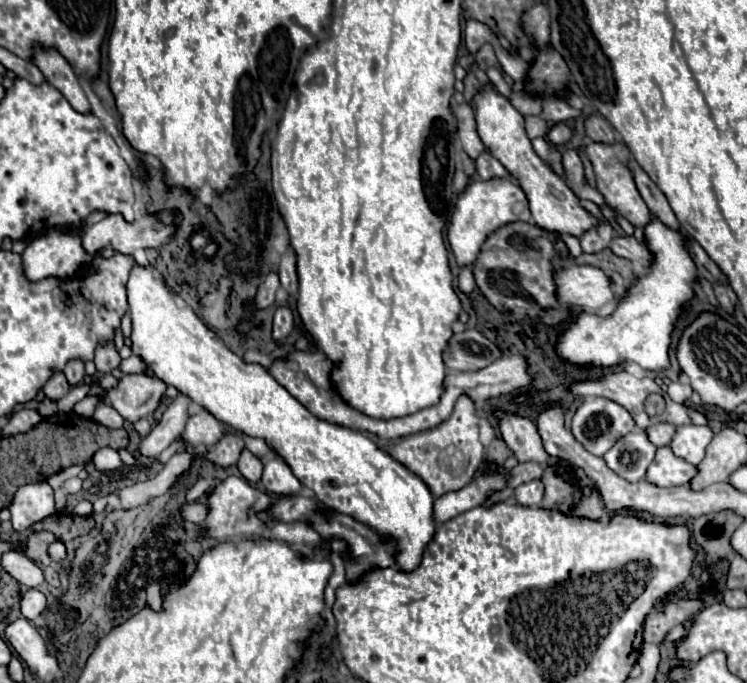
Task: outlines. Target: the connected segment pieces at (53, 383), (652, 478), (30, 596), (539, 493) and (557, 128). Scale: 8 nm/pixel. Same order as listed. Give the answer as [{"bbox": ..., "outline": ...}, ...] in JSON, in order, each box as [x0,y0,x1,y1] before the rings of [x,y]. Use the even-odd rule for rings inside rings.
[{"bbox":[44,371,70,401],"outline":[[[54,371],[52,377],[44,385],[44,395],[54,399],[54,401],[58,401],[60,397],[64,397],[68,393],[68,389],[70,389],[70,385],[68,385],[64,373],[62,371]]]},{"bbox":[646,447,698,487],"outline":[[[660,447],[656,451],[654,463],[648,467],[646,481],[658,487],[674,487],[690,483],[698,475],[698,467],[686,463],[682,457],[676,457],[670,447]]]},{"bbox":[20,589,46,621],"outline":[[[28,589],[20,599],[20,611],[28,621],[34,621],[46,607],[46,597],[38,589]]]},{"bbox":[516,481,544,507],"outline":[[[530,481],[530,483],[516,487],[516,499],[520,505],[538,507],[538,505],[542,505],[542,497],[544,497],[542,481]]]},{"bbox":[548,123,572,145],"outline":[[[556,123],[550,131],[548,131],[548,141],[554,145],[564,145],[566,141],[570,141],[572,137],[572,129],[566,123]]]}]

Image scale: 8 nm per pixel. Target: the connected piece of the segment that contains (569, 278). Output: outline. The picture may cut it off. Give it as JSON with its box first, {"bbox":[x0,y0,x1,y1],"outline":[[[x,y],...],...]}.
{"bbox":[556,265,616,311],"outline":[[[570,265],[556,271],[558,299],[570,305],[578,305],[584,311],[598,311],[606,301],[616,295],[606,271],[594,265]]]}

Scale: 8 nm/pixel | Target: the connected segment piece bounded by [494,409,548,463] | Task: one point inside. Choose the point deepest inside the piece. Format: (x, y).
(520, 433)

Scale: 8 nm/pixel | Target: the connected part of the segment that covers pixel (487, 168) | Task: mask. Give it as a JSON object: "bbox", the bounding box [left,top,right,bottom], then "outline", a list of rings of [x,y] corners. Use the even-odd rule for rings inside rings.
{"bbox":[476,151,506,179],"outline":[[[484,151],[476,159],[476,173],[480,175],[480,179],[490,179],[494,175],[506,175],[506,169],[502,167],[502,163],[498,163],[498,159],[494,159],[488,151]]]}

